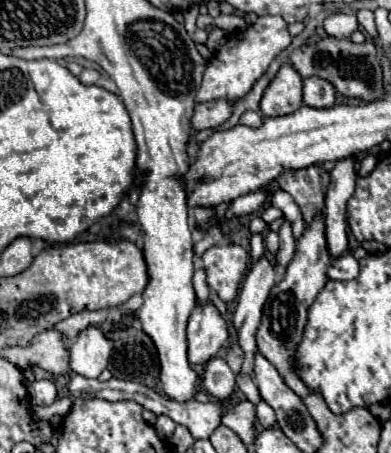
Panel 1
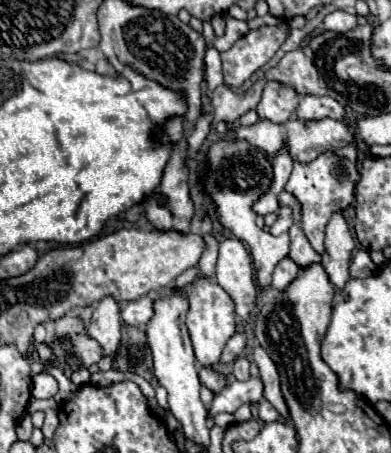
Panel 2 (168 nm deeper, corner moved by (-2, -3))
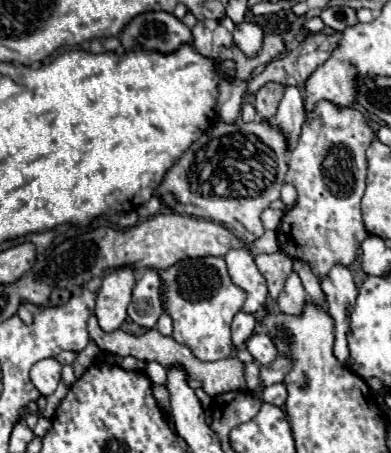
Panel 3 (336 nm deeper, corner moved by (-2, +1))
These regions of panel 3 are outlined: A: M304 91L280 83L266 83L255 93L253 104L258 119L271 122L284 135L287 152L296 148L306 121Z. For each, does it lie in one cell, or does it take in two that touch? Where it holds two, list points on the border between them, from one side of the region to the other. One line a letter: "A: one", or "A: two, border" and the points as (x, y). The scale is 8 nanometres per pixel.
A: two, border (285, 86), (278, 104), (272, 122)

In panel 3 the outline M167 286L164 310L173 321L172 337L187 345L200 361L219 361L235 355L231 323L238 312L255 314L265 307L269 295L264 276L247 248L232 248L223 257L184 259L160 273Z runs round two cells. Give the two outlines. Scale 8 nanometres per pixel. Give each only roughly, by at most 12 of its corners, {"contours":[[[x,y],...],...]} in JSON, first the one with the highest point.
{"contours":[[[232,248],[223,259],[245,291],[241,311],[263,310],[269,292],[253,253]],[[223,257],[160,273],[172,337],[200,361],[235,355],[243,289]]]}

